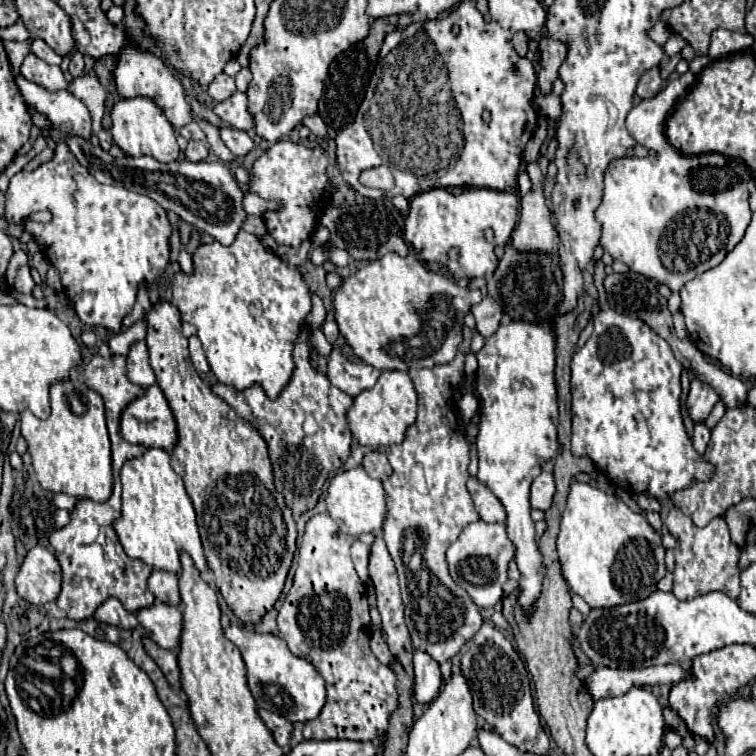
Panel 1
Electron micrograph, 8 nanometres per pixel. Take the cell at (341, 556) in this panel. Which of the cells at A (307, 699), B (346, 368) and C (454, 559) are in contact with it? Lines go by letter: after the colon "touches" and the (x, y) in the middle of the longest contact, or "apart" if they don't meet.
A: touches (316, 669)
B: apart
C: apart

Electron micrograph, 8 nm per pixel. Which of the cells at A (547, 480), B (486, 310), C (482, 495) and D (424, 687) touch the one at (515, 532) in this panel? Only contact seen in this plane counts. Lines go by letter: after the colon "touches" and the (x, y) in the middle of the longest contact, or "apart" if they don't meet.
A: touches (529, 489)
B: touches (496, 329)
C: touches (494, 495)
D: apart

